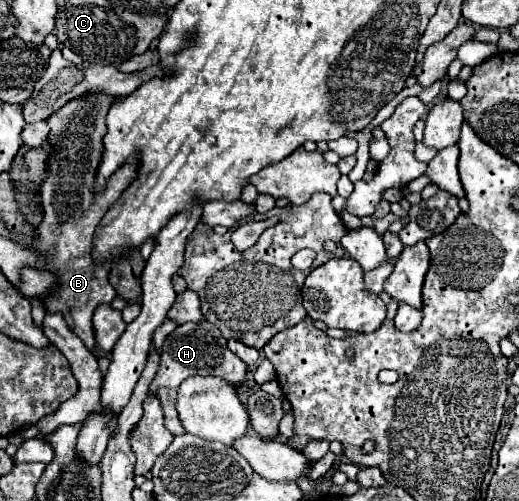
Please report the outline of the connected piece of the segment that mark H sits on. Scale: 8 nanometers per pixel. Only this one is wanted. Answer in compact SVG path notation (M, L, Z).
M201 320L199 324L181 324L177 326L163 344L161 350L161 360L159 360L159 370L151 382L149 394L157 394L159 388L179 388L181 382L189 376L217 376L229 384L243 382L247 374L247 364L237 358L233 352L227 348L227 340L221 336L221 332L209 324L207 320Z

